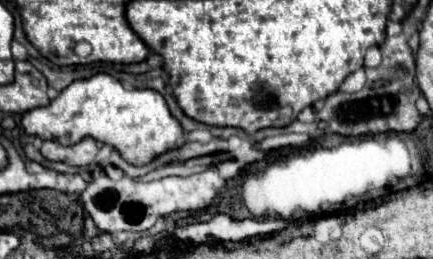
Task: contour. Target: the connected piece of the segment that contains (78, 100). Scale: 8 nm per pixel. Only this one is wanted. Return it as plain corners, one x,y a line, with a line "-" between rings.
95,74
87,80
71,82
49,106
25,112
21,126
29,136
59,144
77,144
91,136
103,144
111,144
125,160
133,160
133,164
147,164
161,152
177,148
179,138
185,134
181,132
181,124
169,114
169,108
165,108
159,92
149,88
125,90
109,74

